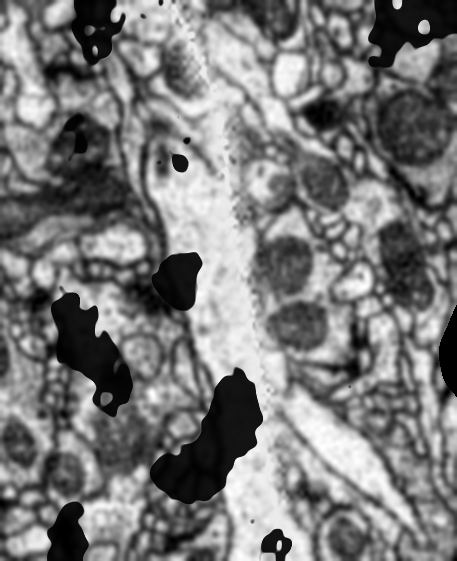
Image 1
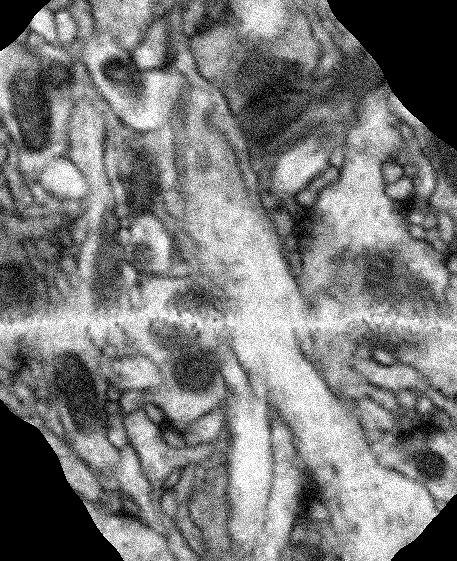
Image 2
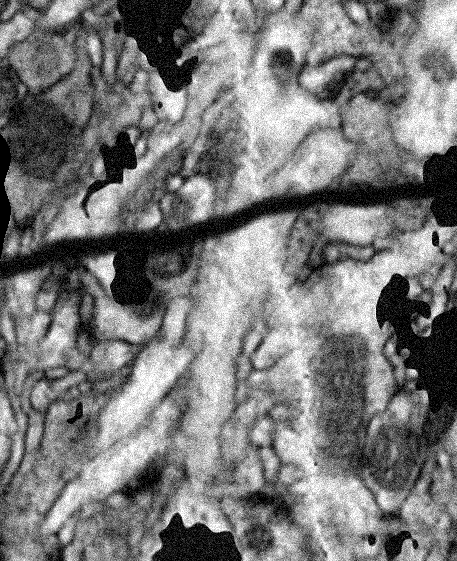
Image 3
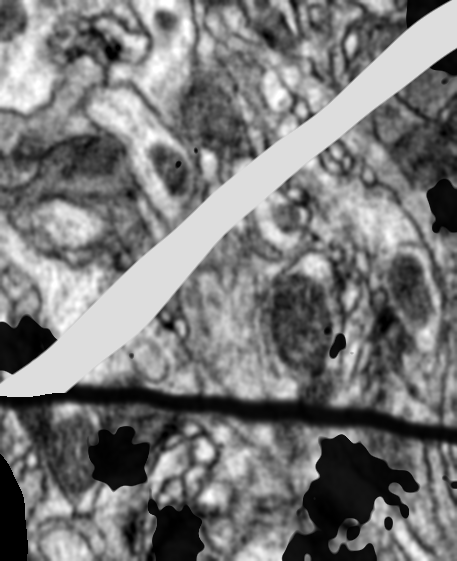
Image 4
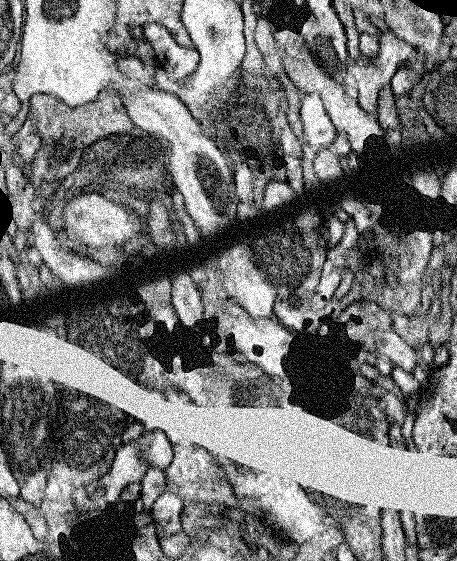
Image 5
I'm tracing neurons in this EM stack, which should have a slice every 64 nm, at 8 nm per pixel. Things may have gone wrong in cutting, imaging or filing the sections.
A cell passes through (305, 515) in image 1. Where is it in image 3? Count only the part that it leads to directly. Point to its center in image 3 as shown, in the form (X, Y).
(136, 533)

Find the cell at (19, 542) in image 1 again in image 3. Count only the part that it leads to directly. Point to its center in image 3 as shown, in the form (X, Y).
(418, 513)

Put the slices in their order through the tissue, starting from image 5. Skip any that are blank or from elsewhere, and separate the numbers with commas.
5, 4, 3, 2, 1

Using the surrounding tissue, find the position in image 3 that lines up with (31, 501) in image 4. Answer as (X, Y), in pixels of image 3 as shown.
(445, 495)

